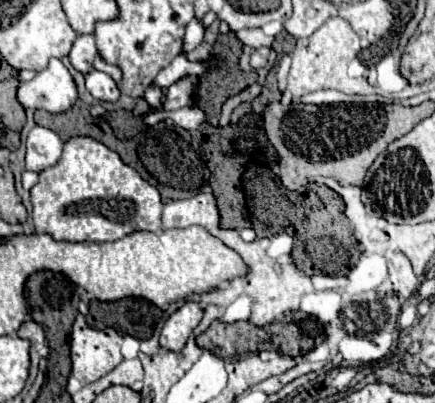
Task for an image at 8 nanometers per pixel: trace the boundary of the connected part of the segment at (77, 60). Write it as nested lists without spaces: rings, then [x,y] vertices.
[[[88,34],[88,36],[78,36],[78,40],[74,42],[68,58],[72,62],[72,66],[82,72],[82,74],[88,74],[94,66],[94,58],[98,56],[98,50],[96,50],[96,42],[94,42],[94,36]]]

